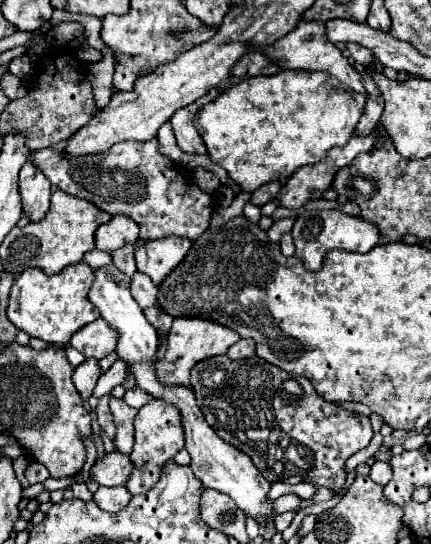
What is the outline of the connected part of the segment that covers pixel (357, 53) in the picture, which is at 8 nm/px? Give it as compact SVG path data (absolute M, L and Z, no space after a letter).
M347 43L347 49L349 49L351 57L353 57L357 63L363 63L363 65L365 65L365 63L371 63L371 61L373 61L373 53L371 53L369 49L357 45L357 43Z

